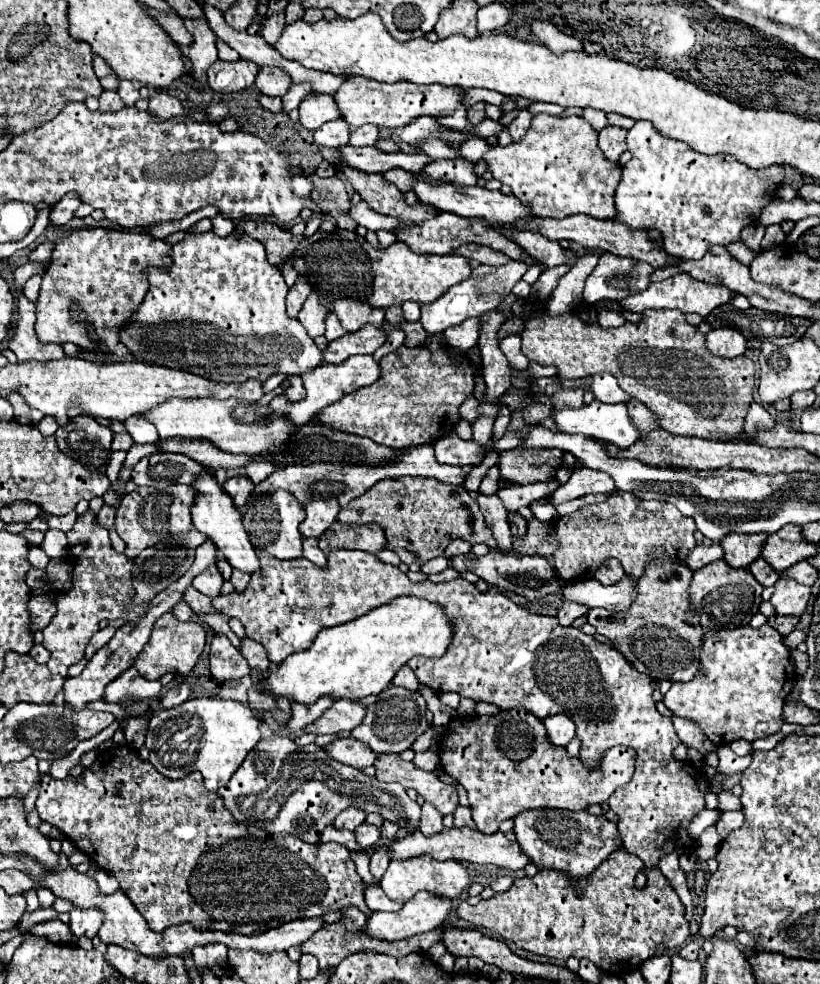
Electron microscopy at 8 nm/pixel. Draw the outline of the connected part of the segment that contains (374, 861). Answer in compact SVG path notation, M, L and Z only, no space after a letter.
M376 849L370 857L370 871L376 879L380 879L384 875L384 871L388 869L388 863L390 863L390 851L388 849Z

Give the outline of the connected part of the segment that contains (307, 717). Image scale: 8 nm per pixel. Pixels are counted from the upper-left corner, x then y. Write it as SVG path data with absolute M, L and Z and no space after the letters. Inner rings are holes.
M328 697L318 699L316 703L312 703L312 707L304 707L302 703L290 703L290 707L292 707L292 719L286 725L286 729L288 731L296 731L296 733L302 731L308 723L314 723L332 703L334 703L334 699L328 699Z

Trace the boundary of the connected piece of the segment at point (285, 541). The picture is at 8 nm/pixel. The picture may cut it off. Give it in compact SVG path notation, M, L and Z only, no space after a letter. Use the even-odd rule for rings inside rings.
M276 489L264 495L258 495L256 499L250 499L242 509L242 521L248 533L248 539L256 549L264 549L276 559L302 557L302 535L298 527L304 521L304 507L296 501L296 497L290 491Z

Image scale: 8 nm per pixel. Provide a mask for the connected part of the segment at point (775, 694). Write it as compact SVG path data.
M750 625L728 629L728 631L706 631L700 651L700 671L688 683L672 683L670 691L664 695L664 705L678 717L694 721L702 733L716 745L728 745L736 739L756 741L780 731L782 707L786 695L794 689L794 665L790 661L790 651L782 643L782 637L770 625L752 629Z

